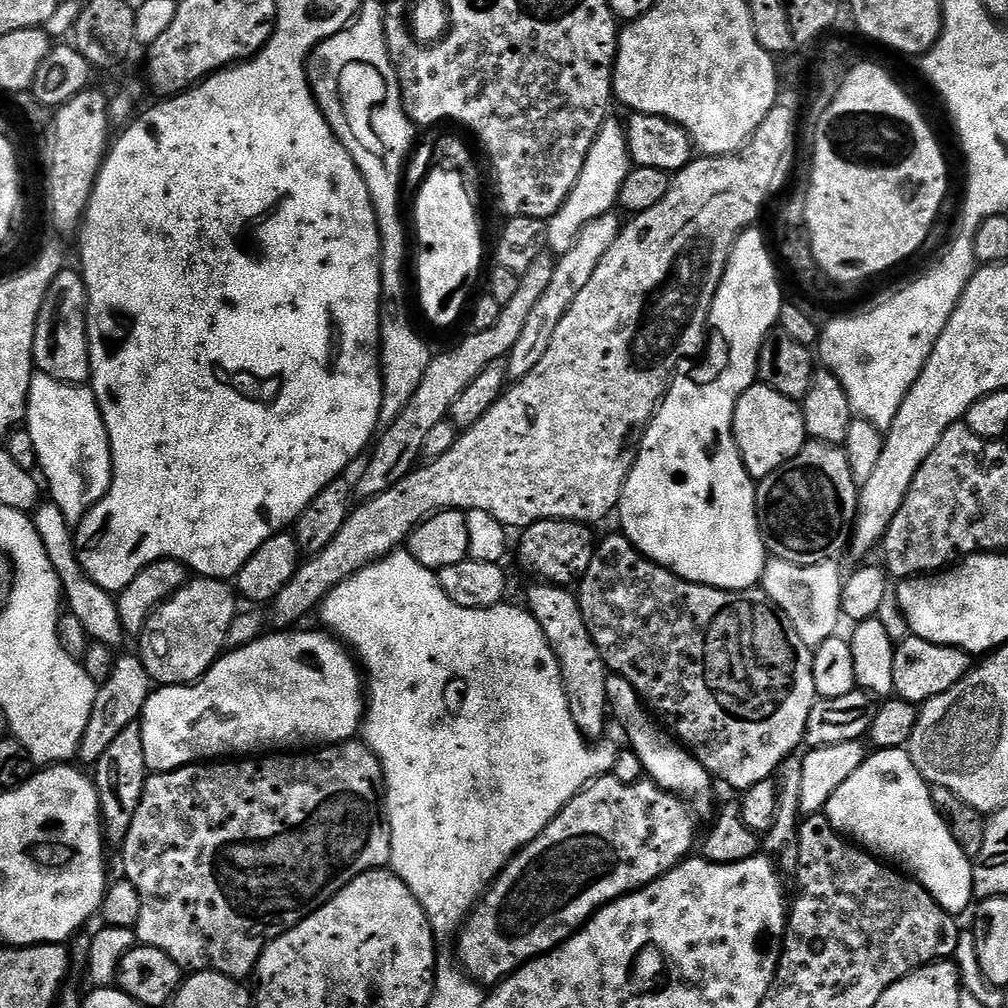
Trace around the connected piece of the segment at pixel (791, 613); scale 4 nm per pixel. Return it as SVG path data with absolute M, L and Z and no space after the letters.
M772 558L764 565L762 591L780 609L795 639L809 650L835 637L836 627L842 624L840 599L844 580L836 563L835 559L830 559L817 564L795 564Z

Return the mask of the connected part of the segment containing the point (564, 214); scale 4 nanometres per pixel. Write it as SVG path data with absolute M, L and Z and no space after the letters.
M615 118L604 121L600 132L594 138L594 146L590 146L590 154L586 154L586 166L582 166L582 174L578 174L578 182L574 182L574 190L562 202L562 206L547 220L547 251L558 258L574 246L578 234L582 234L582 226L594 222L599 216L613 211L617 207L620 190L630 171L628 155L628 133L625 125Z

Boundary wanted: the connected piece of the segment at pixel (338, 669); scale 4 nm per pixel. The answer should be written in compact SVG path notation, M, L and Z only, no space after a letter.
M276 630L271 633L273 636L264 634L248 645L225 651L220 659L212 665L212 669L202 679L197 680L195 684L157 687L149 696L144 707L144 714L138 721L142 730L142 750L146 754L146 766L149 773L173 772L174 769L184 768L188 764L212 762L217 758L240 758L245 754L272 754L277 750L300 750L305 746L327 746L351 741L355 737L352 735L355 732L357 735L361 731L366 711L366 684L362 679L361 669L358 667L353 653L327 631L296 631L300 630Z

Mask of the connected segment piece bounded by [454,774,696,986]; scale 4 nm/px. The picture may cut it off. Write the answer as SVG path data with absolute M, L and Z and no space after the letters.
M610 774L597 776L550 821L538 838L508 861L469 912L454 940L460 967L477 984L495 986L535 956L545 956L559 948L600 908L654 882L691 853L688 851L696 840L696 820L691 810L680 797L659 788L653 780L645 778L627 784Z

